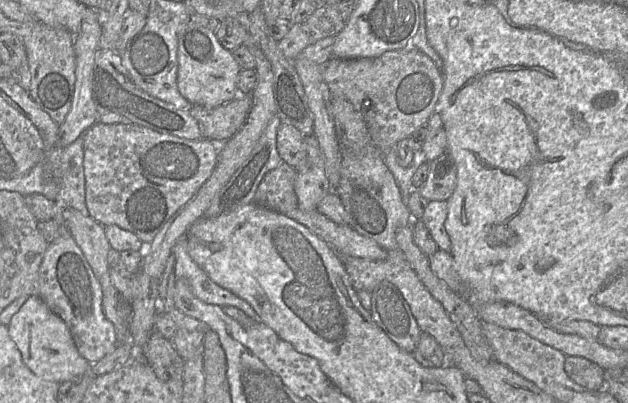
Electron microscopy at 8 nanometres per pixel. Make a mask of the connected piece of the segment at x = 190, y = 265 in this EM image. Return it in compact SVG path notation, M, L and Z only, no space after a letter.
M181 239L171 252L175 257L176 280L185 280L193 294L202 301L221 307L236 307L249 317L260 320L257 312L244 299L214 282L190 257L185 239Z

